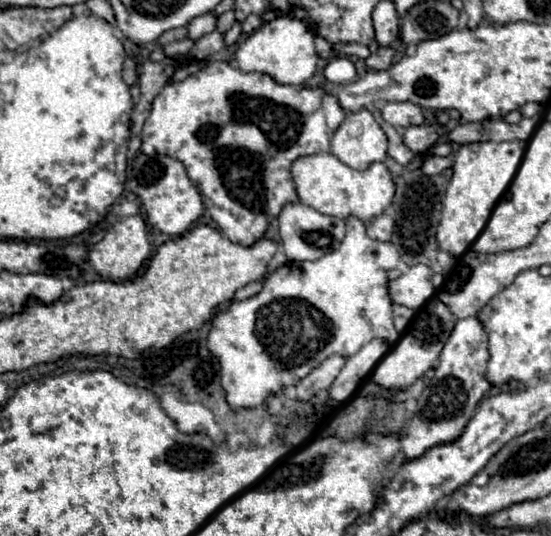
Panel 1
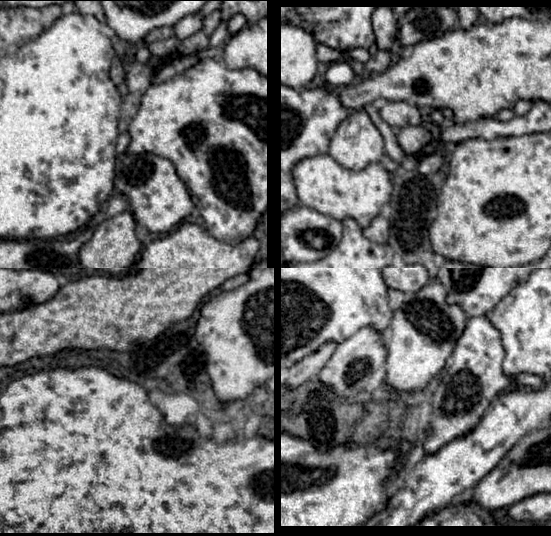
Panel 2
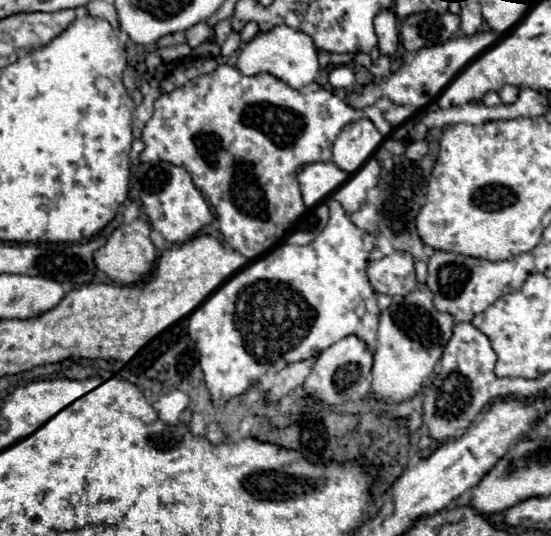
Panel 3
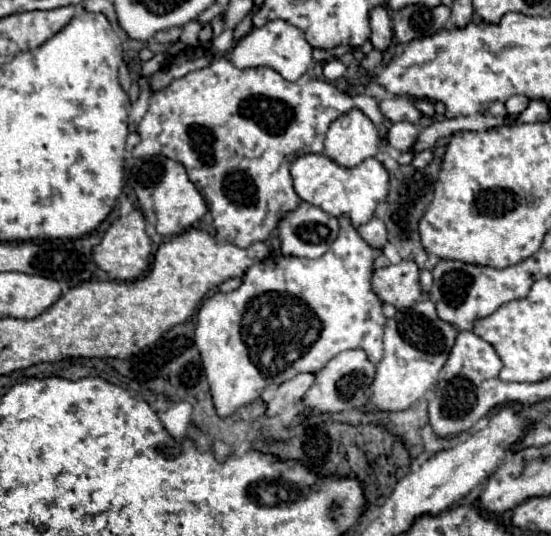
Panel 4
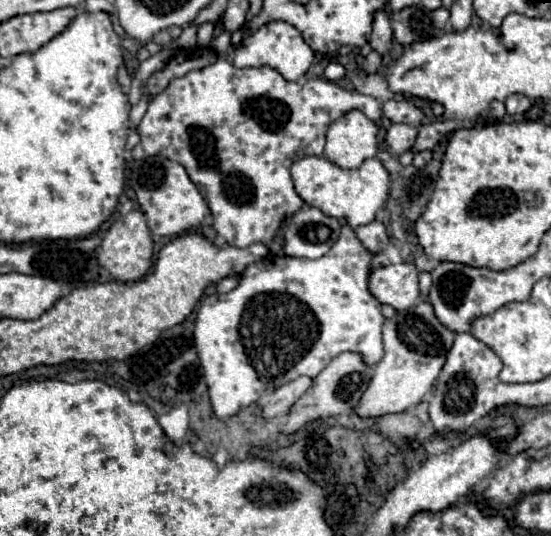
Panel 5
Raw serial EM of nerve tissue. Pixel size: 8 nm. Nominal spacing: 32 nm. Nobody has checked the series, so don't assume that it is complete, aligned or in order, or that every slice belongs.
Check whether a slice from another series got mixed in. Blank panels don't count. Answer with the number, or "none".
none

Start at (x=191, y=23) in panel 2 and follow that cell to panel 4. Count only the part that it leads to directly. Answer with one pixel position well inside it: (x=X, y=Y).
(x=191, y=33)

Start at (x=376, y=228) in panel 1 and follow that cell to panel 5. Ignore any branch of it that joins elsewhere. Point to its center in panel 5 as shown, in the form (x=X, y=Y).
(x=374, y=237)

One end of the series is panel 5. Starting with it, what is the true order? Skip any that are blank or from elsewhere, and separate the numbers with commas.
5, 4, 3, 2, 1

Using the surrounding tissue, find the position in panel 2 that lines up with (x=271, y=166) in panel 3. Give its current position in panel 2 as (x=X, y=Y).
(x=254, y=156)

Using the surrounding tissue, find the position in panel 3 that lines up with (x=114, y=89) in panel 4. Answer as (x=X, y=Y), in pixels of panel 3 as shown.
(x=118, y=94)

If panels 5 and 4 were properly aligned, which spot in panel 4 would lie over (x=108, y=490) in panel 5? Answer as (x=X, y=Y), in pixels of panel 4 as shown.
(x=108, y=490)

